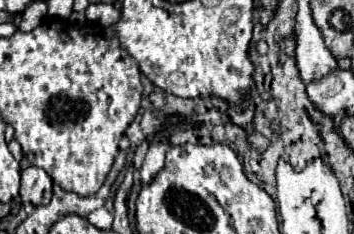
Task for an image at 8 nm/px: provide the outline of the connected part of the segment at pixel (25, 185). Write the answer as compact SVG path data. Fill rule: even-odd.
M29 166L21 172L21 200L33 206L43 206L51 202L51 178L45 170Z

